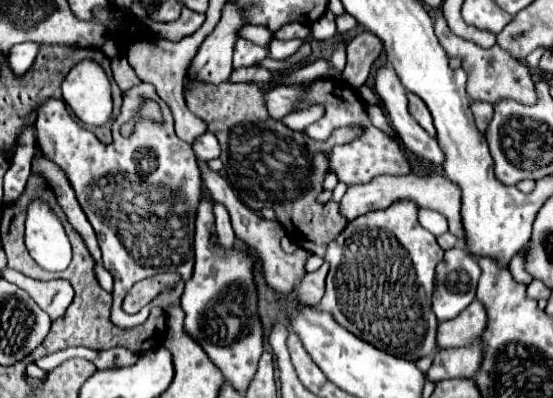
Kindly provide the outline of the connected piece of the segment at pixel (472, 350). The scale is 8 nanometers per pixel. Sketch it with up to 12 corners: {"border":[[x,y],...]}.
{"border":[[483,344],[445,348],[425,374],[433,382],[475,378]]}

